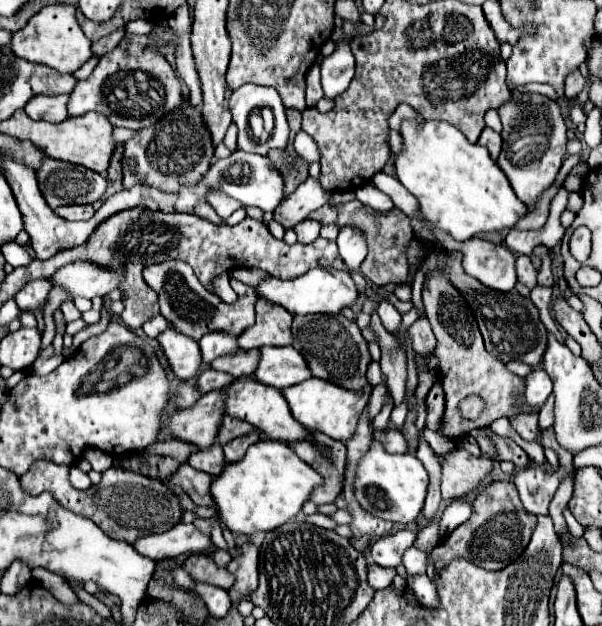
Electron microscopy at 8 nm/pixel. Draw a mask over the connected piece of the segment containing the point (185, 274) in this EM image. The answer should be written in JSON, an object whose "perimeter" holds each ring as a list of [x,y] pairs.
{"perimeter":[[[169,258],[169,260],[159,262],[159,264],[149,264],[143,268],[143,278],[159,294],[161,316],[165,316],[175,326],[175,330],[179,330],[181,334],[185,334],[193,340],[201,340],[203,334],[215,332],[215,330],[241,334],[245,328],[253,326],[253,322],[255,322],[257,292],[253,286],[247,286],[235,278],[231,278],[231,286],[239,298],[233,304],[225,304],[219,296],[205,290],[203,284],[193,274],[191,266],[183,264],[181,260]]]}

